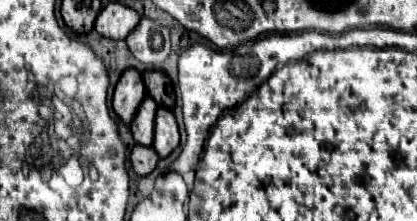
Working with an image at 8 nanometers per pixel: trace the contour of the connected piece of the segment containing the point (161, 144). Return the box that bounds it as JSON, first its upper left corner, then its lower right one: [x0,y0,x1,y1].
[152,108,180,158]

